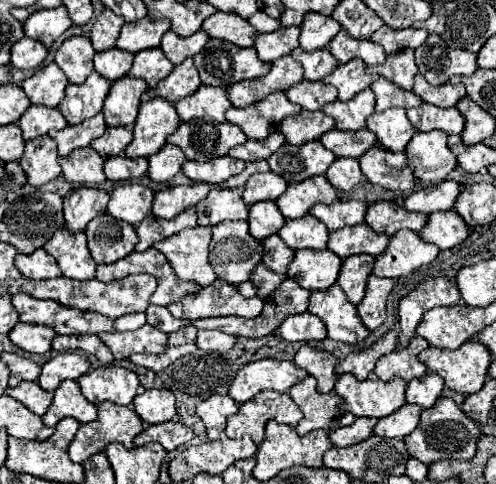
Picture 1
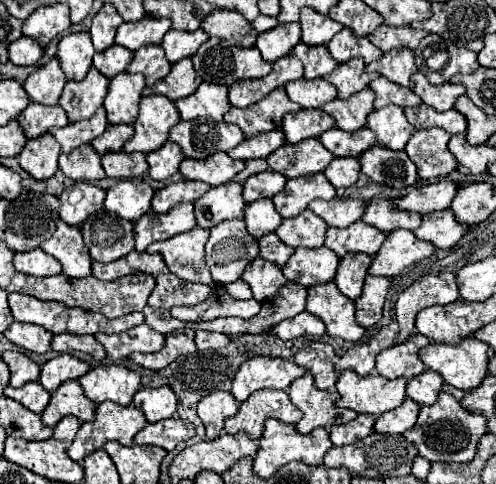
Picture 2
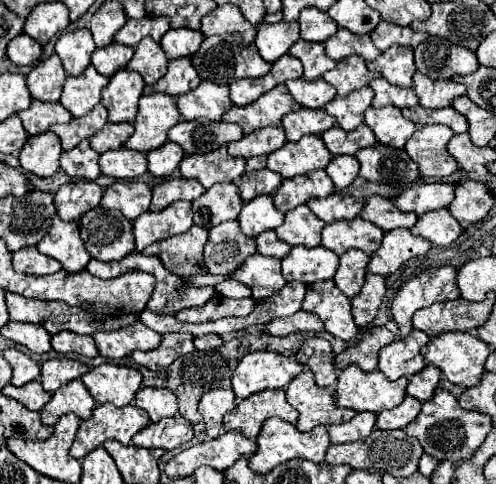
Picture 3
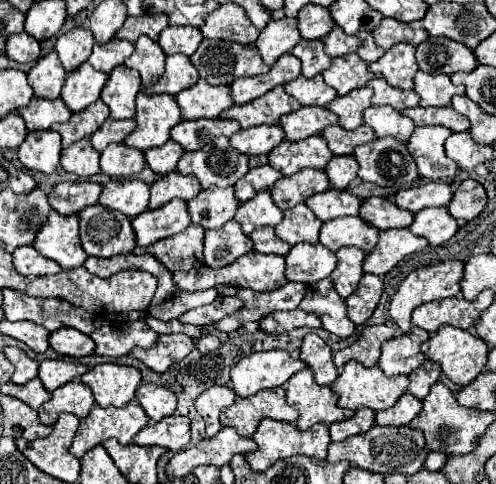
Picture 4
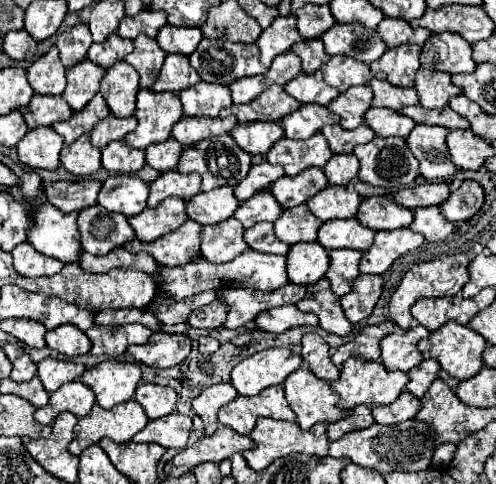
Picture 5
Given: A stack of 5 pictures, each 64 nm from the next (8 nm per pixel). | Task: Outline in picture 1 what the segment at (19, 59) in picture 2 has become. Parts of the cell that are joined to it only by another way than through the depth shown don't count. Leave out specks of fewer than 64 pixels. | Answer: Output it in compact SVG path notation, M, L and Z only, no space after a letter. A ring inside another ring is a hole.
M24 36L22 40L18 40L12 46L10 54L12 54L12 66L14 68L34 70L44 62L44 58L48 56L48 50L38 40L32 40L32 38Z

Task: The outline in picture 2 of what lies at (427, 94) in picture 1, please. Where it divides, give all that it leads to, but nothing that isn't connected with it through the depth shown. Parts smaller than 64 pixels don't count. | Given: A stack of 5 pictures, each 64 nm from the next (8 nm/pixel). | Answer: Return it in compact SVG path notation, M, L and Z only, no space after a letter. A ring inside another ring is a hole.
M416 72L412 76L412 82L414 82L412 90L422 98L422 102L426 106L432 106L434 110L450 110L454 106L456 98L466 92L462 84L450 84L450 82L446 82L446 84L434 86L420 72Z

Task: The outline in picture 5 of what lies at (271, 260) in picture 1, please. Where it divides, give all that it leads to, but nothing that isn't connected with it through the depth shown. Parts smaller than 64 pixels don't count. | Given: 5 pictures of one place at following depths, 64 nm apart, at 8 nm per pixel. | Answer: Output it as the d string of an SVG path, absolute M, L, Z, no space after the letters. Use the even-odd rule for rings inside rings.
M260 222L254 224L252 228L244 230L244 240L248 242L248 246L256 252L268 252L268 254L286 254L288 252L288 244L280 242L274 236L274 226L270 222Z

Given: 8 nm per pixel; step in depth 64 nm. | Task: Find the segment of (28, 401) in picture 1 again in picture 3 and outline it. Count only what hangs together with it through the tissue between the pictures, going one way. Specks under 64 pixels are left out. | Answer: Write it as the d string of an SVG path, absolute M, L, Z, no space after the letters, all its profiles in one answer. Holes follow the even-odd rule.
M38 380L26 384L26 386L20 386L20 388L16 388L12 384L6 384L4 390L2 390L2 394L10 396L10 398L14 398L18 402L22 402L30 410L40 410L50 400L50 396L52 396L52 394L48 394L42 388L42 384Z

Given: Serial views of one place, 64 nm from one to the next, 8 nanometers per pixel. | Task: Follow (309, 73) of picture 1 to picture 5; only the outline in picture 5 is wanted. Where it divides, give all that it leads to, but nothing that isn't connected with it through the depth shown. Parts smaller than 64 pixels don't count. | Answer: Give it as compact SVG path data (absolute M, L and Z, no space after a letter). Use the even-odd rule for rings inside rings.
M320 38L300 40L300 42L296 42L292 46L292 52L300 56L300 60L302 60L302 72L304 74L316 72L322 64L326 64L330 60L330 54L326 54Z

